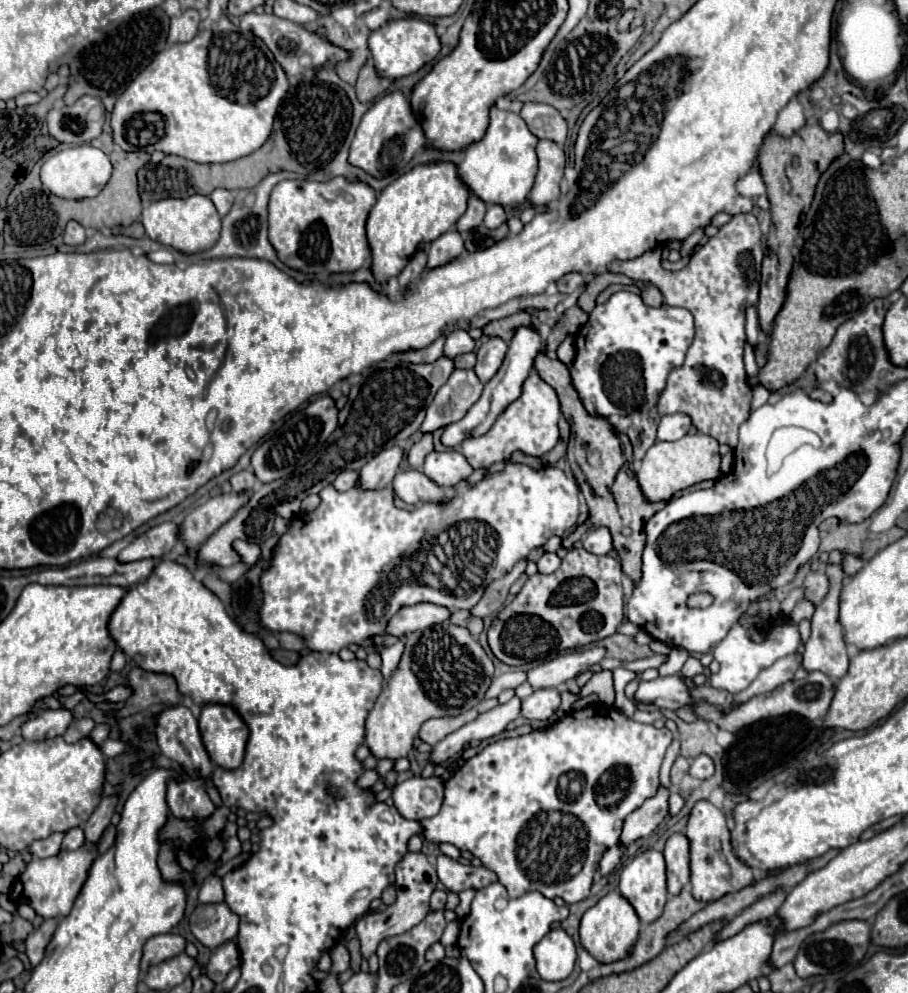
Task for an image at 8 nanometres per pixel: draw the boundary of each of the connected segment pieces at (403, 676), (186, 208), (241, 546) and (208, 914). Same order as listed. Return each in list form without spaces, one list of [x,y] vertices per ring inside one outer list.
[[[444,621],[424,631],[408,633],[400,665],[366,719],[366,747],[378,761],[406,757],[424,721],[470,711],[484,699],[492,677],[494,665],[468,629]]]
[[[194,195],[188,199],[162,199],[142,211],[142,225],[152,241],[168,245],[184,255],[208,251],[220,237],[220,217],[210,197]]]
[[[234,541],[234,549],[238,549],[238,553],[242,555],[244,563],[254,565],[256,561],[260,561],[260,547],[256,545],[246,545],[246,541]]]
[[[226,903],[198,905],[190,915],[190,931],[204,947],[216,949],[236,937],[238,917]]]

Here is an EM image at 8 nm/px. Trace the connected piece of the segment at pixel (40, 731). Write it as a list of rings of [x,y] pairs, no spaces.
[[[48,709],[22,725],[22,737],[30,741],[44,741],[46,737],[58,737],[64,735],[70,721],[72,721],[70,711]]]

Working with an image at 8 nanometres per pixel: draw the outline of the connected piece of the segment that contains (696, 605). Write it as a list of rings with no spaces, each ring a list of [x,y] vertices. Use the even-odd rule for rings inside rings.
[[[694,593],[694,595],[690,595],[688,601],[686,601],[686,605],[688,605],[690,609],[704,609],[704,607],[708,607],[710,603],[712,603],[712,597],[710,597],[708,593]]]

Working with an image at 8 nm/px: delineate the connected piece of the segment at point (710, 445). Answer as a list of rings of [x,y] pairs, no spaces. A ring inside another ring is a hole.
[[[702,433],[684,435],[678,441],[664,443],[656,441],[642,459],[642,467],[636,473],[640,489],[650,503],[670,501],[676,491],[692,487],[702,481],[718,479],[720,477],[720,455],[718,455],[718,441]]]

